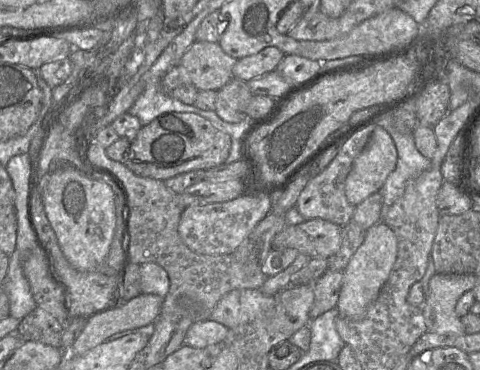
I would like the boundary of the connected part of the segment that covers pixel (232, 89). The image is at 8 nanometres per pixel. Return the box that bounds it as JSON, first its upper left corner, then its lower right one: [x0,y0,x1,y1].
[214,77,252,122]

